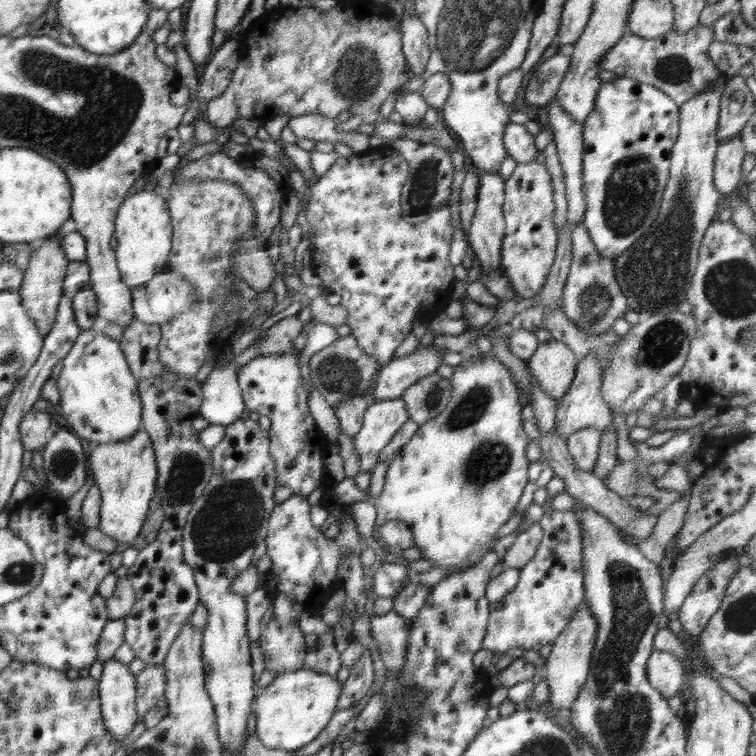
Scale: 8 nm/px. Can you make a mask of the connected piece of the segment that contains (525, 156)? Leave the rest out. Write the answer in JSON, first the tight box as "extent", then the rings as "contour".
{"extent":[503,123,538,163],"contour":[[[508,123],[503,134],[503,145],[506,152],[517,163],[526,163],[536,160],[538,148],[532,136],[523,124]]]}

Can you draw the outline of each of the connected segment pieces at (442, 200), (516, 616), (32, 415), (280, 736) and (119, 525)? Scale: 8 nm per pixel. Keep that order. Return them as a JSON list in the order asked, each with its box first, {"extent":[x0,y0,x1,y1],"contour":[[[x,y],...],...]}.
[{"extent":[391,137,454,218],"contour":[[[398,137],[394,139],[391,148],[395,149],[408,163],[408,172],[401,192],[401,216],[410,218],[416,214],[426,213],[448,205],[452,197],[452,177],[454,166],[450,155],[442,147],[434,143],[425,143],[418,140]]]},{"extent":[482,509,585,658],"contour":[[[548,509],[537,521],[542,527],[542,540],[534,556],[520,569],[520,576],[516,586],[510,591],[490,613],[486,636],[482,641],[482,649],[491,650],[496,658],[503,656],[508,650],[522,648],[522,650],[540,650],[546,644],[553,644],[576,608],[585,599],[584,569],[582,566],[582,521],[576,517],[574,511]]]},{"extent":[19,407,50,452],"contour":[[[32,407],[20,421],[19,433],[24,448],[32,452],[44,448],[50,440],[50,412],[38,410]]]},{"extent":[254,669,342,751],"contour":[[[298,669],[274,677],[270,685],[256,688],[254,735],[269,750],[296,751],[313,742],[328,725],[337,709],[342,684],[336,676],[326,676],[314,670]]]},{"extent":[90,428,156,544],"contour":[[[142,428],[132,438],[120,442],[98,444],[90,455],[94,484],[101,492],[100,529],[118,544],[132,544],[140,534],[150,502],[156,493],[156,451],[150,435]]]}]

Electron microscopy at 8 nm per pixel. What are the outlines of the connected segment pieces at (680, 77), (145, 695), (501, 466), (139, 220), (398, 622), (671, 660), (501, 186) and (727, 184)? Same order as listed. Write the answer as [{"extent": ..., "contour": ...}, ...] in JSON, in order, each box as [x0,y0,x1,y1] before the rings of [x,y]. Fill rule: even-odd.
[{"extent":[600,25,720,107],"contour":[[[698,25],[686,33],[670,31],[658,36],[658,38],[642,38],[626,31],[618,43],[606,51],[606,55],[600,59],[600,68],[612,70],[620,77],[628,77],[651,84],[654,88],[668,95],[680,107],[684,102],[688,102],[688,99],[702,94],[702,90],[712,86],[714,84],[712,80],[718,80],[720,72],[708,55],[708,48],[710,48],[710,42],[714,39],[714,35],[715,32],[710,25],[706,27]]]},{"extent":[135,665,166,720],"contour":[[[146,665],[142,672],[135,675],[135,710],[140,720],[151,708],[164,698],[166,690],[166,669],[164,665]]]},{"extent":[374,352,529,574],"contour":[[[491,352],[483,354],[483,356],[472,356],[472,358],[465,359],[461,364],[458,364],[454,368],[452,377],[449,378],[452,390],[448,405],[444,407],[440,414],[432,417],[428,422],[419,425],[412,438],[395,454],[394,460],[390,462],[386,472],[384,490],[382,490],[382,494],[374,502],[377,513],[375,520],[376,530],[383,524],[393,520],[406,522],[406,524],[410,525],[410,529],[412,529],[414,546],[421,549],[422,559],[434,561],[434,566],[448,568],[452,574],[454,572],[466,571],[466,569],[476,565],[488,553],[490,547],[495,546],[497,542],[496,532],[511,518],[520,501],[524,487],[529,481],[527,475],[529,461],[526,458],[526,446],[528,446],[529,438],[524,433],[524,428],[522,427],[522,409],[525,406],[520,403],[520,391],[516,387],[516,380],[512,376],[510,370],[500,360],[496,360],[496,356]]]},{"extent":[114,190,173,289],"contour":[[[146,190],[126,196],[118,207],[114,224],[118,239],[115,256],[123,284],[129,289],[145,285],[165,269],[170,257],[173,229],[165,196]]]},{"extent":[369,609,410,675],"contour":[[[393,609],[385,615],[371,616],[369,620],[371,636],[377,642],[380,660],[384,662],[388,673],[394,675],[404,665],[410,622]],[[398,660],[402,660],[402,664],[398,664]]]},{"extent":[647,650,686,700],"contour":[[[654,650],[647,660],[647,679],[663,698],[667,700],[683,693],[686,686],[686,672],[683,663],[672,652]]]},{"extent":[466,169,505,272],"contour":[[[478,169],[478,178],[480,178],[480,187],[478,187],[478,199],[476,199],[476,212],[470,228],[466,231],[466,239],[469,249],[480,261],[481,270],[493,272],[500,269],[500,250],[505,230],[503,214],[505,182],[500,173],[490,173],[484,169]]]},{"extent":[714,133,748,196],"contour":[[[740,133],[719,143],[714,162],[714,186],[728,196],[740,184],[742,163],[748,157]]]}]

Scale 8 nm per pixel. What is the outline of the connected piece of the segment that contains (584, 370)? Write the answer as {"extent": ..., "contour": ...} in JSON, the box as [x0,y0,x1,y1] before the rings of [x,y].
{"extent":[554,354,614,439],"contour":[[[594,354],[584,356],[579,362],[576,370],[574,380],[570,384],[570,388],[566,391],[566,394],[561,397],[562,402],[556,409],[556,424],[554,432],[562,438],[568,439],[574,431],[580,430],[580,428],[586,428],[592,426],[592,428],[598,428],[602,431],[604,428],[608,428],[614,420],[613,415],[610,412],[610,406],[604,402],[601,392],[602,384],[602,368],[599,358],[595,358]]]}

